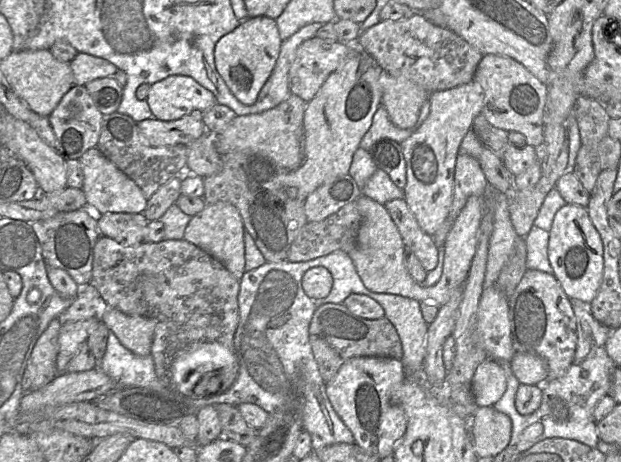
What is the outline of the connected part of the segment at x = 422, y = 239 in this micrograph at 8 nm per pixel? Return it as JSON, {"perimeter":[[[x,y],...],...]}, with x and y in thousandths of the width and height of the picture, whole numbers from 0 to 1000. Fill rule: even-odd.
{"perimeter":[[[651,429],[623,437],[620,450],[633,474],[654,537],[660,539],[691,589],[705,569],[705,535],[696,511],[684,504]]]}

